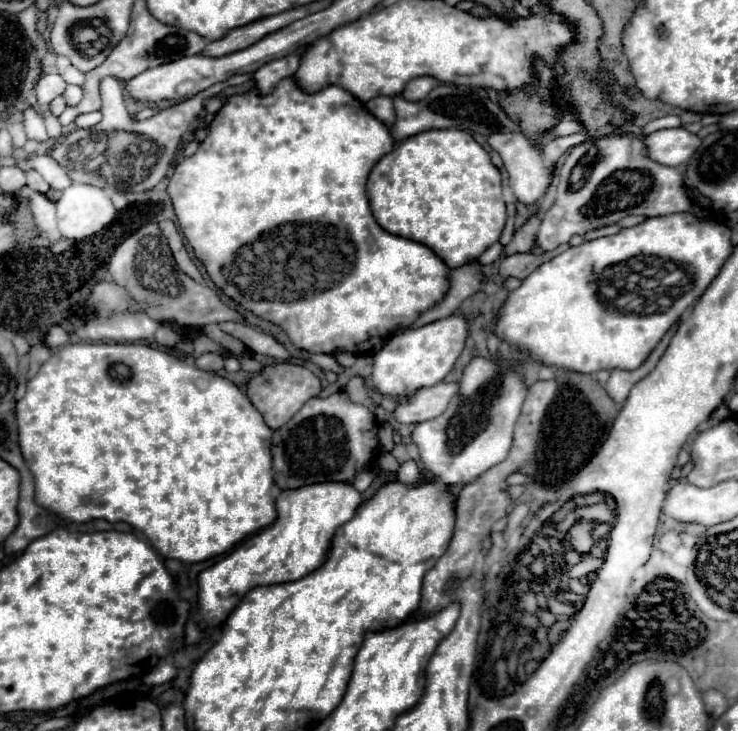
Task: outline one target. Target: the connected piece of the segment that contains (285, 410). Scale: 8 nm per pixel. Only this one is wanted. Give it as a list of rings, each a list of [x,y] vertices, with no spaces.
[[[293,363],[265,365],[247,383],[247,397],[253,401],[253,405],[259,409],[259,413],[265,417],[265,423],[271,429],[279,429],[281,425],[285,425],[285,421],[289,421],[289,417],[293,417],[293,413],[297,413],[297,409],[301,409],[301,405],[305,405],[305,401],[309,401],[311,397],[317,397],[319,393],[321,393],[319,377],[313,371],[309,371],[307,367],[293,365]]]

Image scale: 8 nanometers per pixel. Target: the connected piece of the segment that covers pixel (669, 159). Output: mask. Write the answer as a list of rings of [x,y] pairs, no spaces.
[[[661,129],[643,139],[645,155],[661,165],[679,167],[701,145],[701,139],[685,129]]]

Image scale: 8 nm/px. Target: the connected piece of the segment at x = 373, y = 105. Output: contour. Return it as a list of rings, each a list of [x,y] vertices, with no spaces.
[[[385,95],[375,97],[375,99],[367,101],[365,107],[369,109],[369,113],[373,113],[385,125],[389,125],[389,121],[393,121],[393,97],[385,97]]]

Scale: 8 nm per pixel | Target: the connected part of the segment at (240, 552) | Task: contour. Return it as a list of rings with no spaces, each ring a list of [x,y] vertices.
[[[341,481],[313,483],[281,491],[277,497],[275,523],[239,543],[221,561],[199,575],[201,625],[213,627],[223,623],[233,605],[237,605],[251,587],[297,581],[321,567],[327,559],[335,529],[349,521],[359,505],[361,493],[351,483]]]

